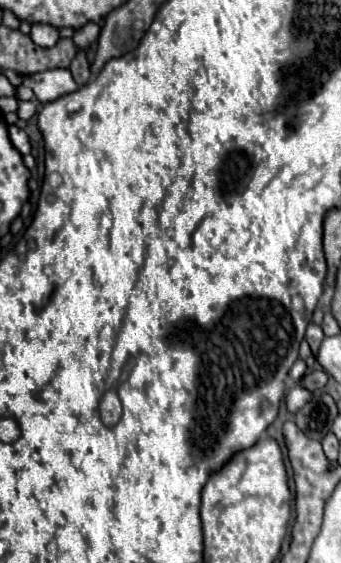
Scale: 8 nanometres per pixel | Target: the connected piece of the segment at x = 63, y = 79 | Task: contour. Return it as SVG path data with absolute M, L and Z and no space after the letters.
M55 68L55 70L47 70L47 72L23 76L23 84L33 90L35 98L41 104L53 102L59 96L71 94L71 92L75 92L79 88L75 84L71 72L69 70L63 70L63 68Z

